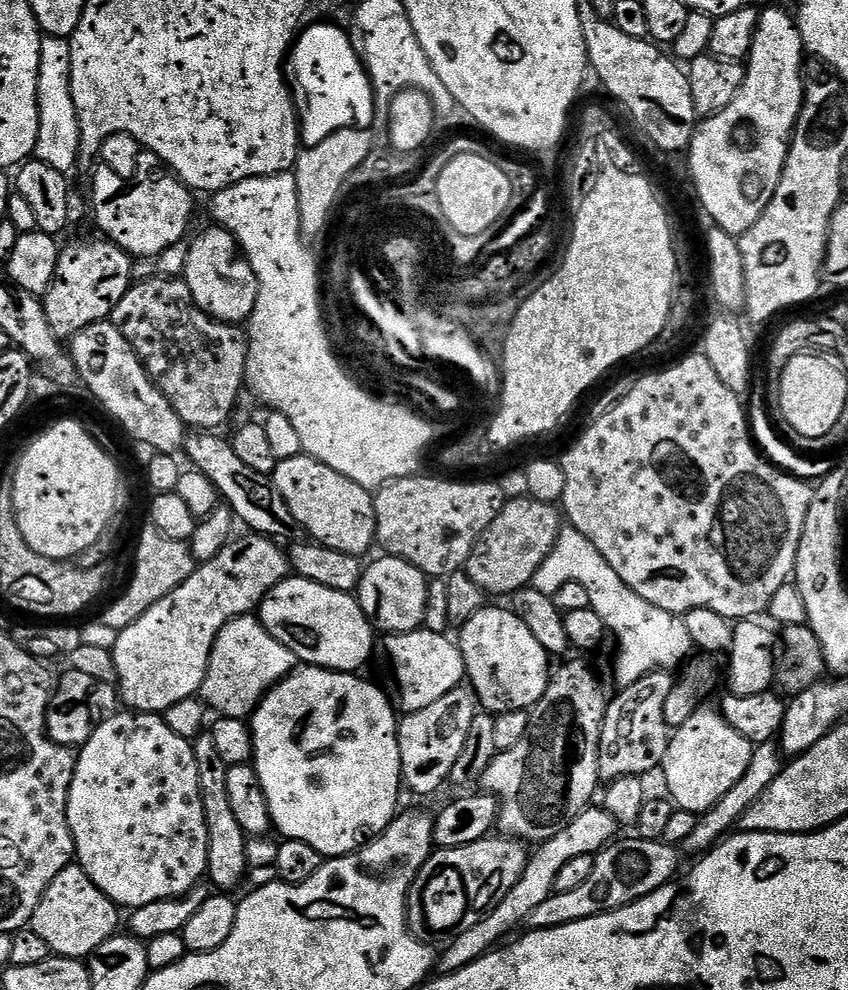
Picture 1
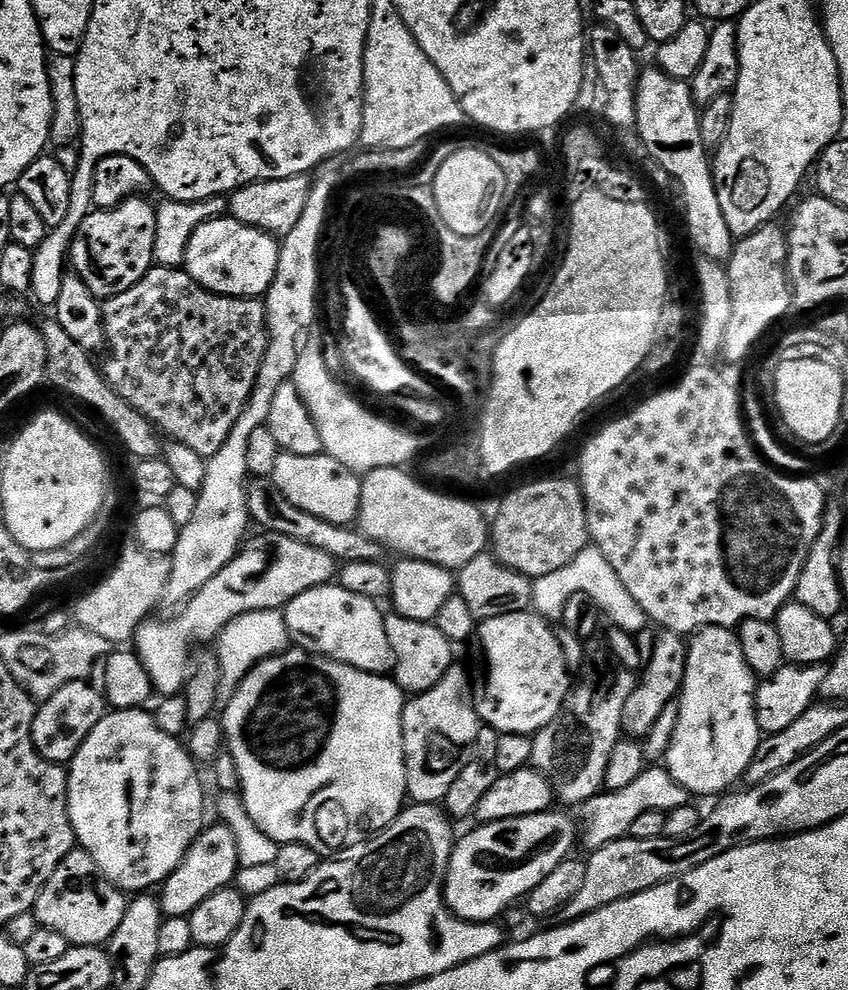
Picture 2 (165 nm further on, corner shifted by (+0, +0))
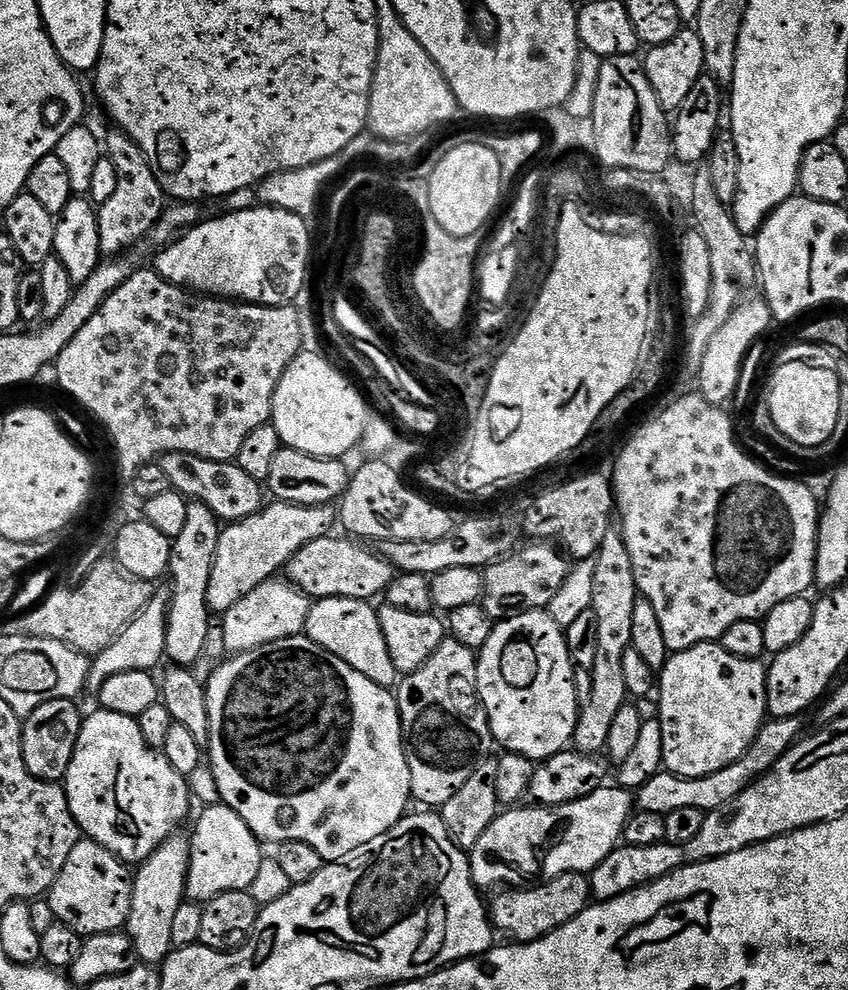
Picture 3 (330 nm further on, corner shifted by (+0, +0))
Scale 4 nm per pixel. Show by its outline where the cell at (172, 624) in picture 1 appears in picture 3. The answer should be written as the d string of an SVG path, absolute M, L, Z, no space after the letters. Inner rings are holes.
M329 534L308 545L302 546L286 567L286 576L290 583L300 589L305 596L316 600L326 598L350 598L351 600L375 601L375 596L387 593L394 579L394 569L371 547L352 538L335 540Z

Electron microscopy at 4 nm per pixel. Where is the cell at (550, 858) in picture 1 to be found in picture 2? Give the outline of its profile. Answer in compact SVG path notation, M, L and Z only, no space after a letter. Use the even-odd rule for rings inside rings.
M645 767L644 772L638 774L638 779L630 782L630 786L613 792L601 791L582 805L582 812L584 812L582 844L585 844L588 850L605 848L610 842L625 839L628 836L630 826L641 814L646 814L650 810L669 813L672 809L686 806L689 802L690 793L668 773L667 767Z

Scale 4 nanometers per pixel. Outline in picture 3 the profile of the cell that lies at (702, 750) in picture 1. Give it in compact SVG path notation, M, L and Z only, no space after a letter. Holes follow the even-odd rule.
M718 642L699 644L690 650L669 655L664 667L658 672L658 696L660 692L660 713L662 726L662 750L664 768L675 776L702 778L714 774L730 762L742 758L754 742L768 716L767 667L760 660L747 660L730 654Z

